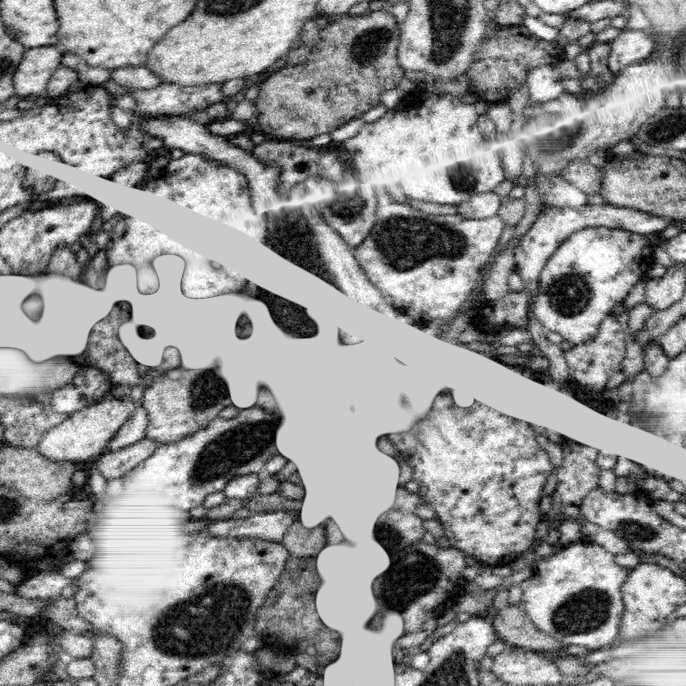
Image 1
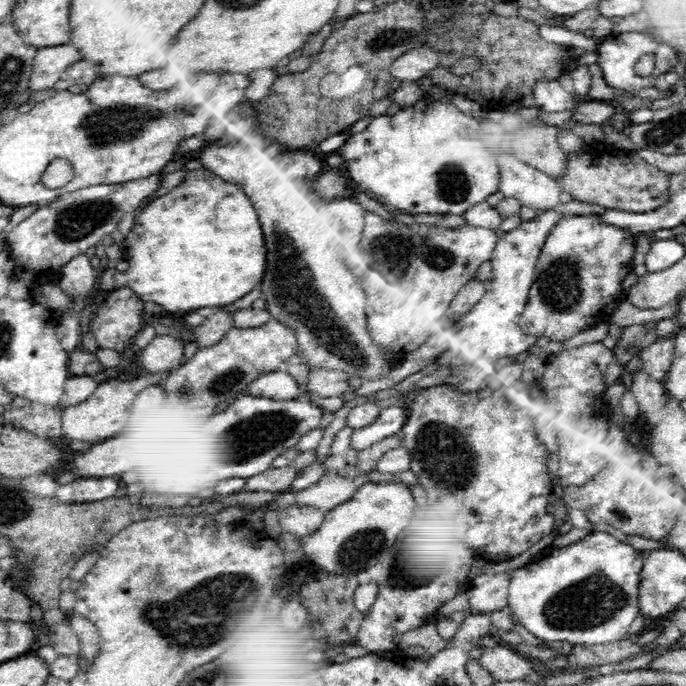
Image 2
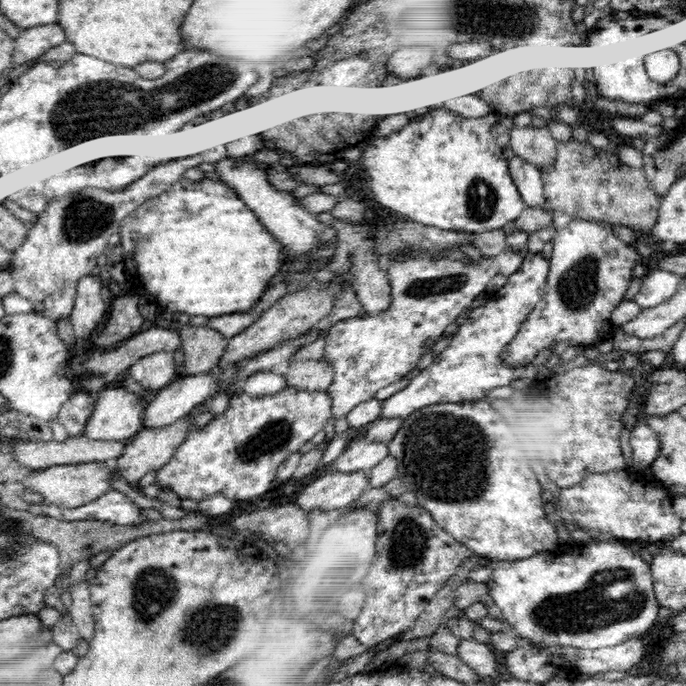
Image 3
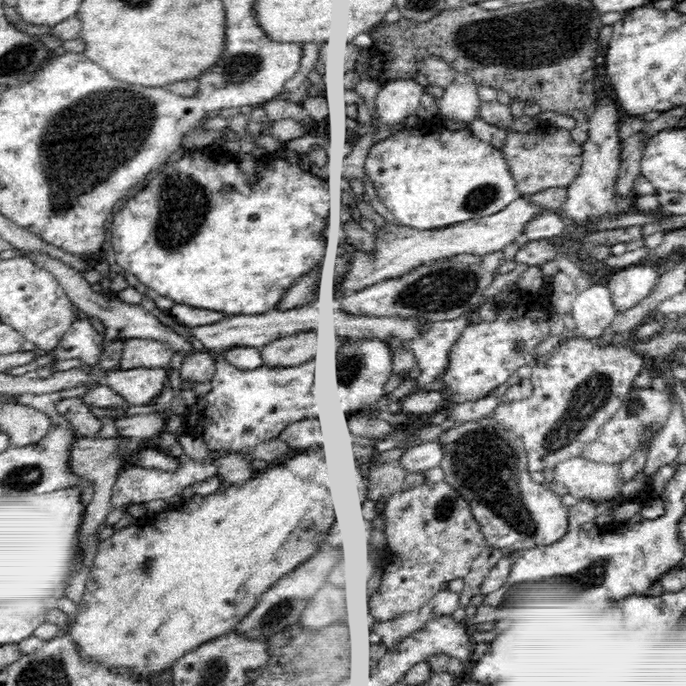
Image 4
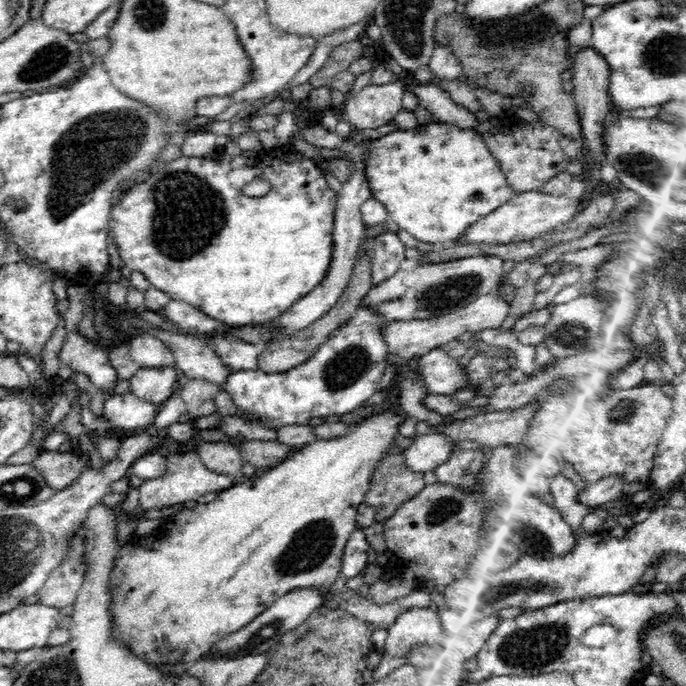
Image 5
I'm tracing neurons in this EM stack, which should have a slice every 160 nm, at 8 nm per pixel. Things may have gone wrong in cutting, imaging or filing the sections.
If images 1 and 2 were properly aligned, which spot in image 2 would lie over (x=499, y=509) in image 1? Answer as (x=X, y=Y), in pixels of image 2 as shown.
(x=504, y=498)

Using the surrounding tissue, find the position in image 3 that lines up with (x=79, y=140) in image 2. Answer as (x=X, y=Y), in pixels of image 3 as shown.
(x=67, y=124)

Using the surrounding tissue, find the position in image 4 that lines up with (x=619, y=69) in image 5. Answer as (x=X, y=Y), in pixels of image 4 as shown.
(x=636, y=68)

